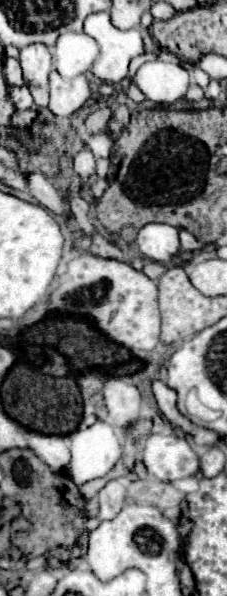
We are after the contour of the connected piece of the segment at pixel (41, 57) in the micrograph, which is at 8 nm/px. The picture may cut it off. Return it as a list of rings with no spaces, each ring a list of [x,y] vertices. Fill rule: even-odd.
[[[31,44],[21,48],[19,64],[23,70],[23,78],[31,86],[47,86],[51,64],[51,52],[43,44]]]

